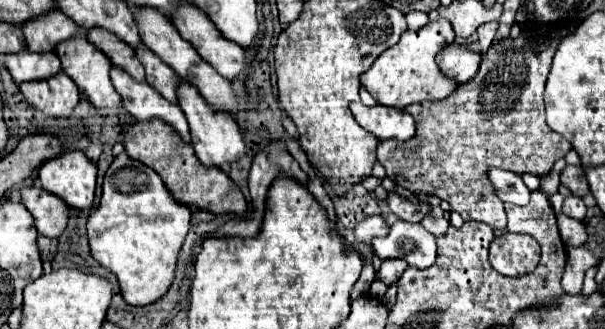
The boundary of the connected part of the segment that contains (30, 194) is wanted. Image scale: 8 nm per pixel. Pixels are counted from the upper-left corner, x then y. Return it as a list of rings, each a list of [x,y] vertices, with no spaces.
[[[23,187],[21,203],[35,219],[35,227],[43,237],[59,237],[67,225],[69,209],[53,193],[43,191],[41,187]]]

